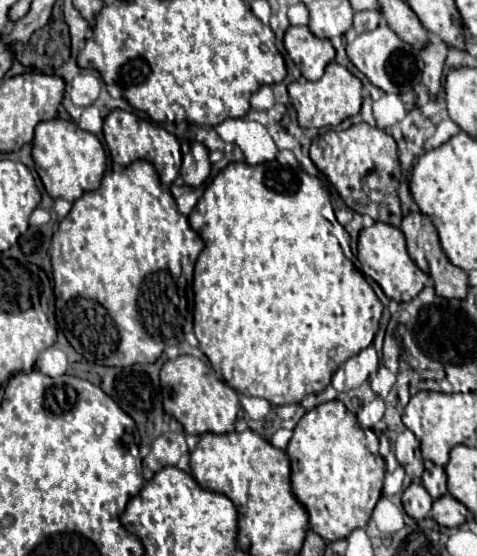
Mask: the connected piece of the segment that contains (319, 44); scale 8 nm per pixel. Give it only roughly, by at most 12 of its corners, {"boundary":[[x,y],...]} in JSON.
{"boundary":[[287,28],[285,48],[307,80],[335,60],[331,42]]}

